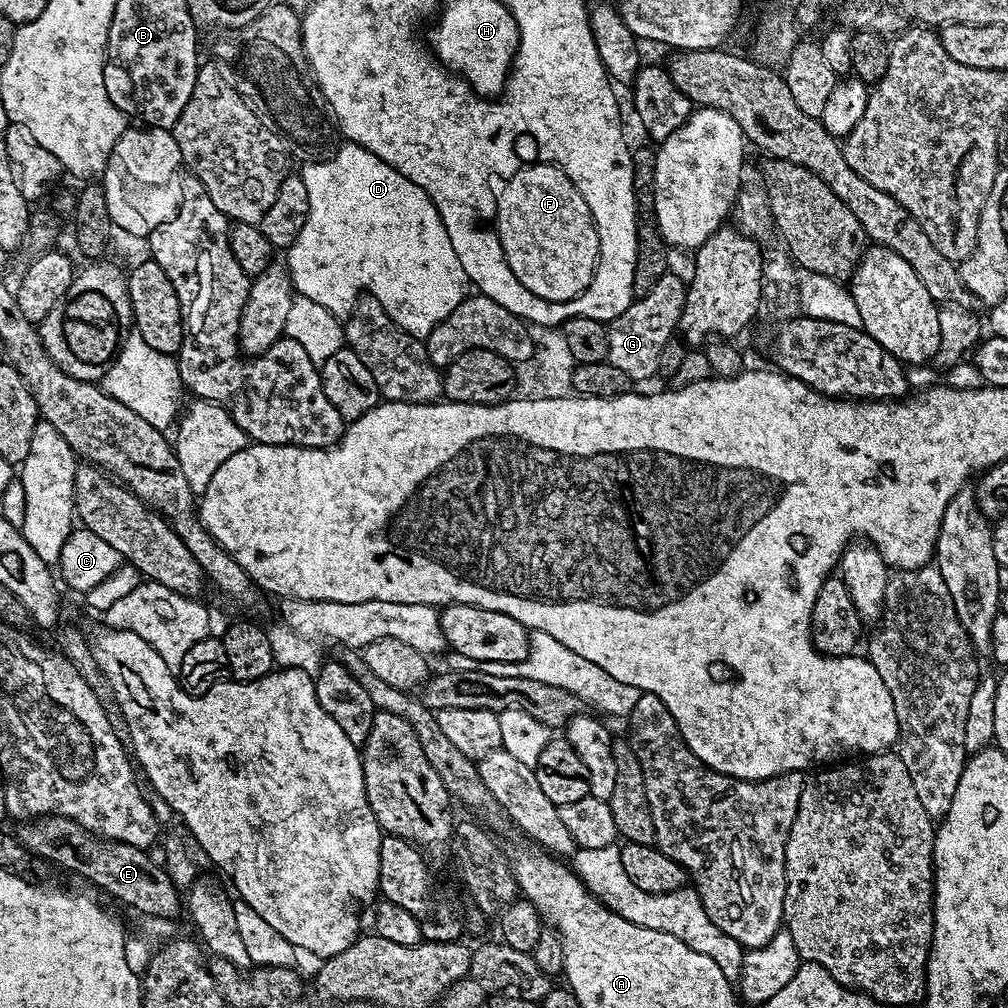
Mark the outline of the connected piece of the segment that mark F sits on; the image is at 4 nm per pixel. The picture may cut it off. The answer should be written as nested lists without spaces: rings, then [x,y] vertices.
[[[547,162],[523,165],[511,173],[504,188],[497,193],[494,227],[502,242],[507,265],[524,289],[544,301],[570,301],[588,288],[599,267],[600,243],[593,215],[585,198],[561,168]]]

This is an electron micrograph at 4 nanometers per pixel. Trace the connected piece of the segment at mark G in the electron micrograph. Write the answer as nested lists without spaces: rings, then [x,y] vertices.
[[[669,270],[665,272],[662,278],[658,278],[658,282],[650,290],[650,294],[645,296],[637,296],[625,312],[618,314],[618,318],[614,318],[608,324],[608,360],[614,366],[618,366],[618,370],[622,370],[622,374],[626,374],[629,381],[653,379],[659,370],[659,359],[662,355],[662,348],[666,342],[677,335],[680,327],[680,315],[684,309],[686,302],[686,280],[680,276],[675,276],[675,271]]]

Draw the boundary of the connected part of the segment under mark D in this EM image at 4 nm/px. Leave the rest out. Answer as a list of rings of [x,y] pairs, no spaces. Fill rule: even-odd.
[[[341,143],[331,156],[311,162],[298,172],[306,182],[306,194],[310,194],[306,226],[286,250],[286,267],[295,295],[310,298],[310,302],[326,306],[330,314],[347,318],[362,293],[370,293],[400,329],[426,338],[470,292],[468,275],[458,262],[458,254],[454,254],[450,234],[446,234],[434,202],[422,186],[414,186],[410,178],[398,174],[394,166],[360,144]]]

